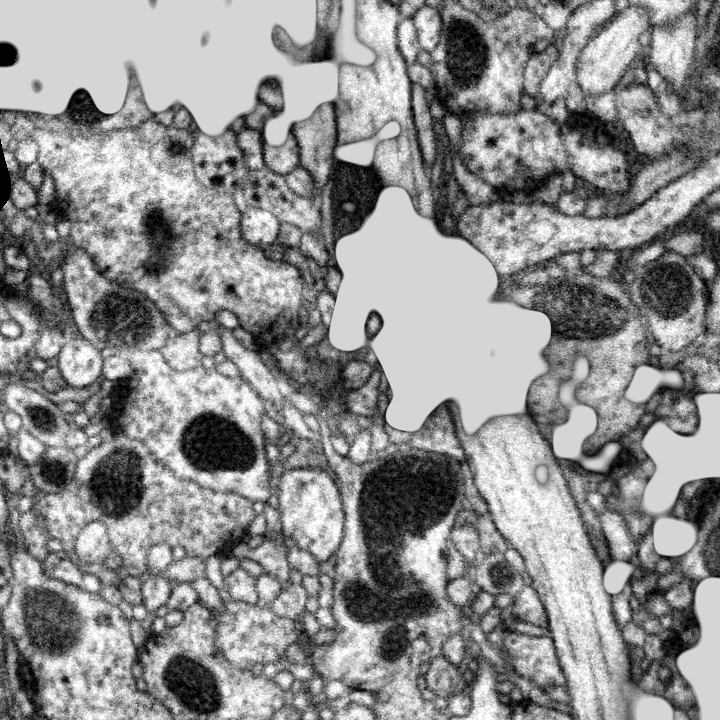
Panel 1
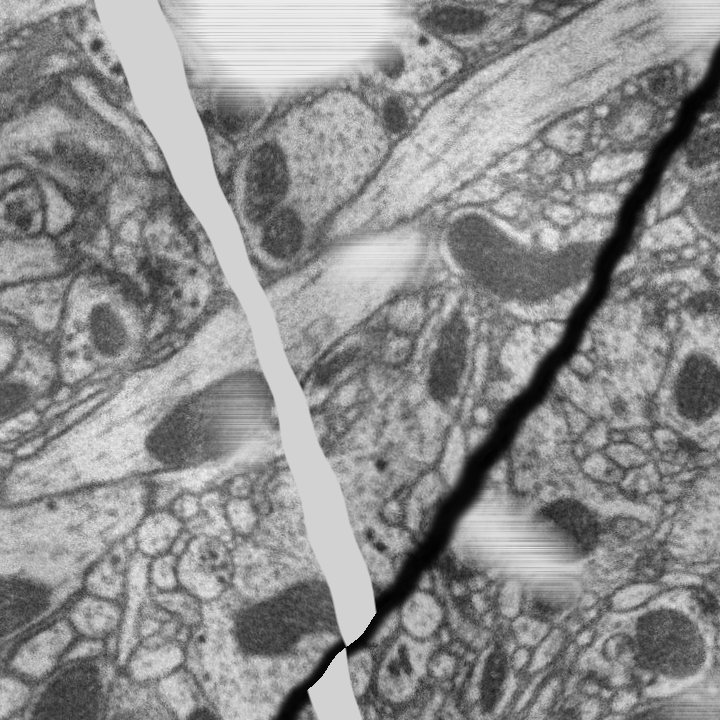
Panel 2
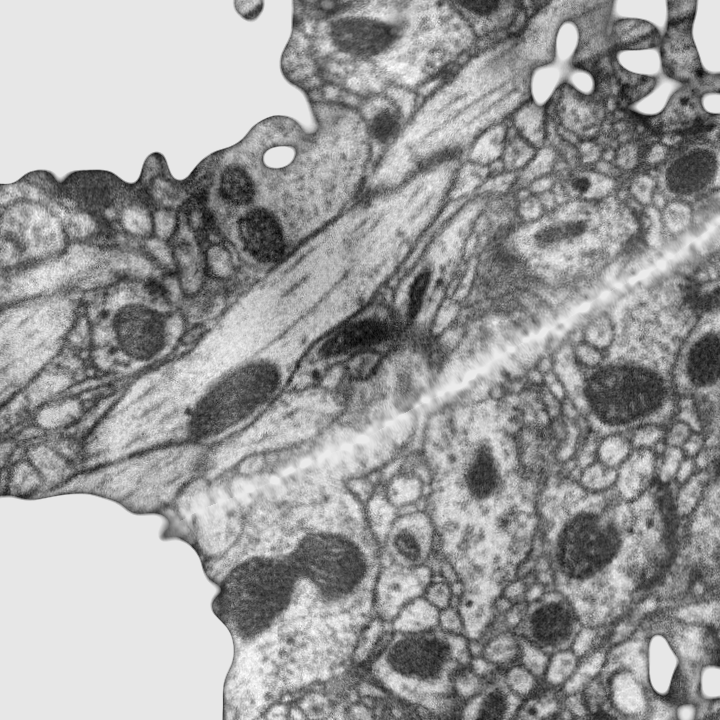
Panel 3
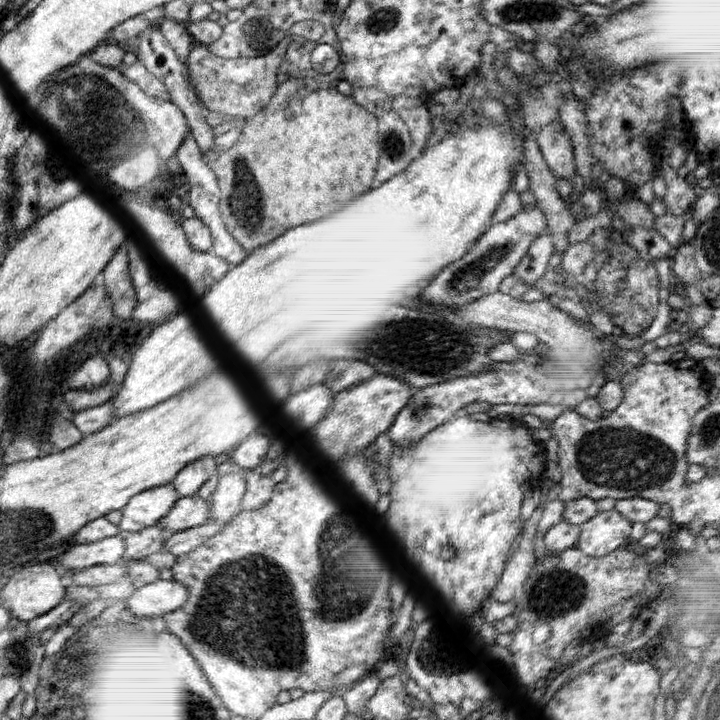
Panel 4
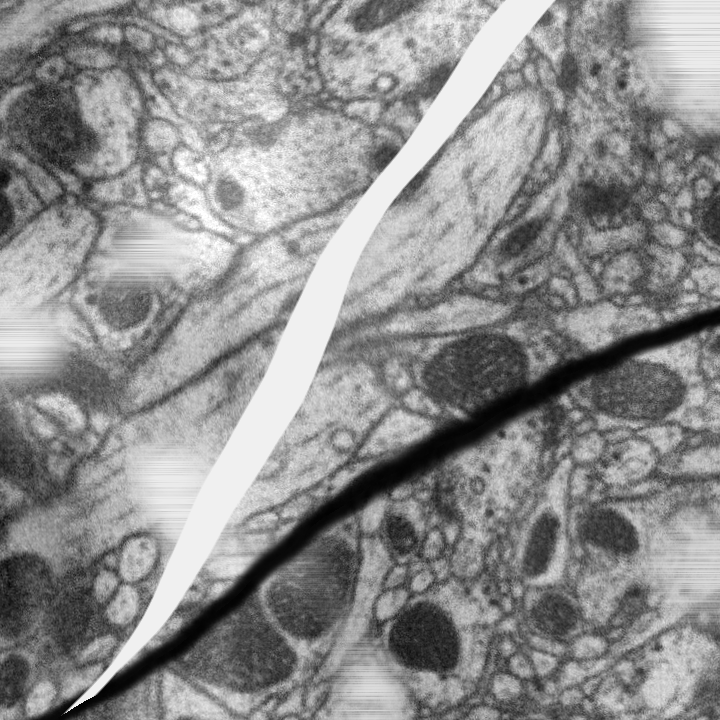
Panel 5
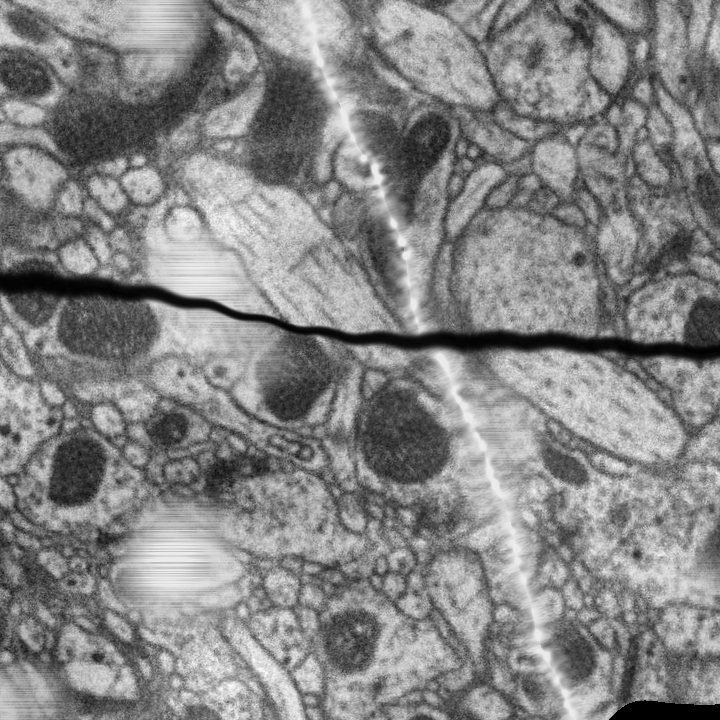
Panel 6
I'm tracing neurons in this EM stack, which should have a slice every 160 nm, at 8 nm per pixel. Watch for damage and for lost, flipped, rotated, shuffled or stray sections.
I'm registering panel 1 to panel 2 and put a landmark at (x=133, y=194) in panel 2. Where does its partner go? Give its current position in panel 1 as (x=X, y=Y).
(x=616, y=212)

